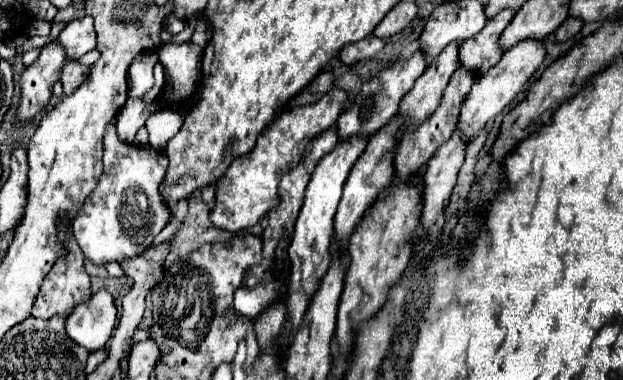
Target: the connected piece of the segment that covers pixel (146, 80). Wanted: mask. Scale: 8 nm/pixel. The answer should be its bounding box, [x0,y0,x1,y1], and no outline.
[128,52,155,97]

